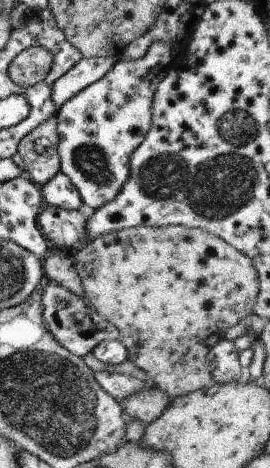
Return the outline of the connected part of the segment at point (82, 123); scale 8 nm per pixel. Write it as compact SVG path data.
M117 60L101 79L78 91L56 110L59 171L70 179L81 203L93 211L121 191L129 177L129 157L151 127L151 104L158 77L153 81L141 79L137 69L127 62Z

